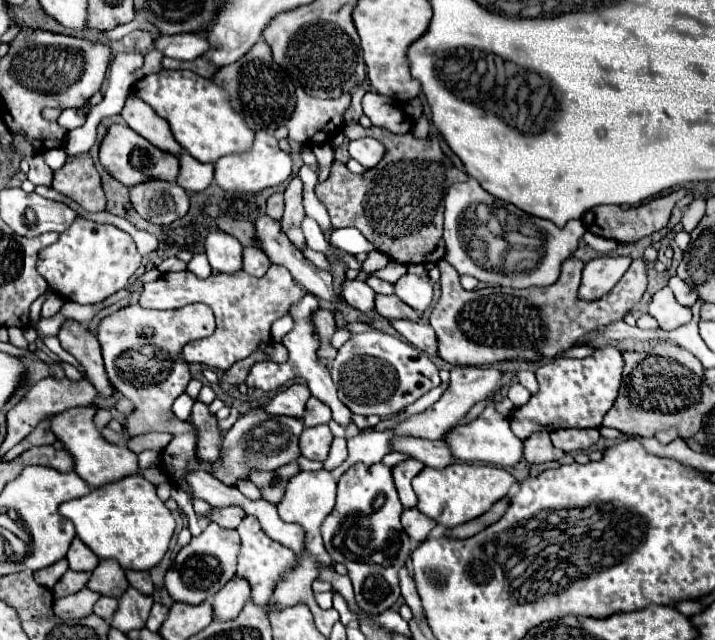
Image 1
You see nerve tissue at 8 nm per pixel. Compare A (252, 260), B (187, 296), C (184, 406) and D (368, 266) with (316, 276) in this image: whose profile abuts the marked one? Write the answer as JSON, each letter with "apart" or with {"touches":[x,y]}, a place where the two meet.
{"A":{"touches":[265,254]},"B":{"touches":[291,275]},"C":"apart","D":"apart"}

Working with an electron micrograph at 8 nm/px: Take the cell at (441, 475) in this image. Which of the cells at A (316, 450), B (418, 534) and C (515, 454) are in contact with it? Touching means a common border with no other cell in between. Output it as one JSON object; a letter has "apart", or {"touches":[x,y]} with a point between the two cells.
{"A":"apart","B":{"touches":[426,514]},"C":{"touches":[481,463]}}

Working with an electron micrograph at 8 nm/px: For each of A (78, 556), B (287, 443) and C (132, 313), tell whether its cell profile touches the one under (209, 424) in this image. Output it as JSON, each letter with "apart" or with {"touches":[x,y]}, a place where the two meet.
{"A":"apart","B":{"touches":[221,448]},"C":{"touches":[197,443]}}

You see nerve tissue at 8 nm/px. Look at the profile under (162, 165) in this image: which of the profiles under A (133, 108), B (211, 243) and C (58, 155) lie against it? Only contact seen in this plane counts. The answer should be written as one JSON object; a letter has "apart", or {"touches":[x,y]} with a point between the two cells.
{"A":{"touches":[149,141]},"B":"apart","C":"apart"}

